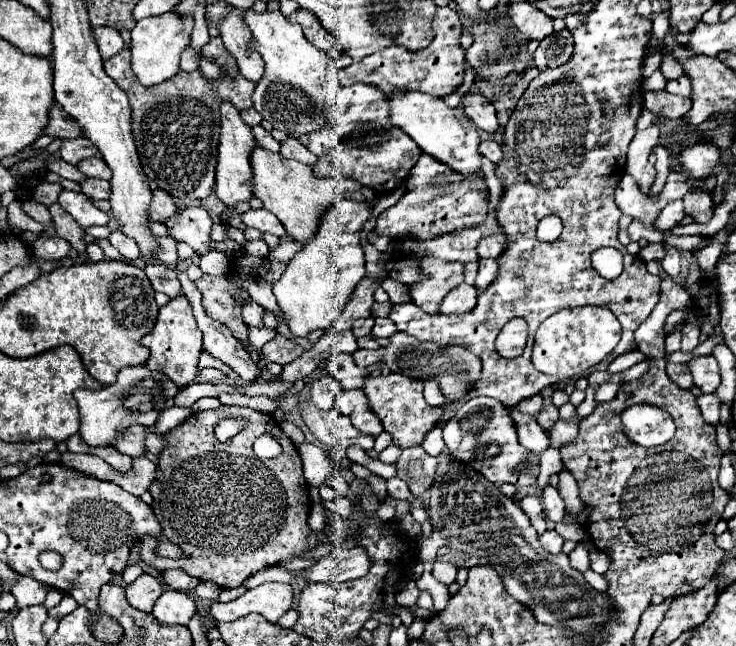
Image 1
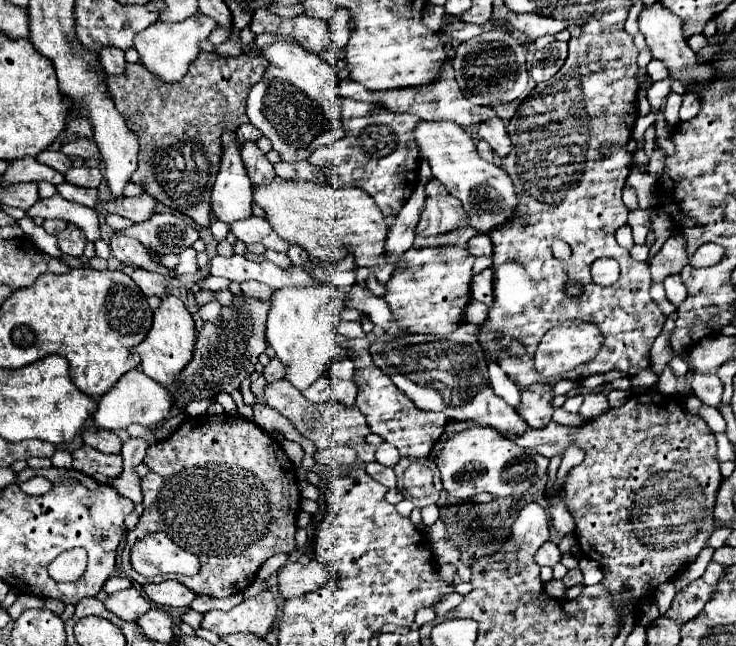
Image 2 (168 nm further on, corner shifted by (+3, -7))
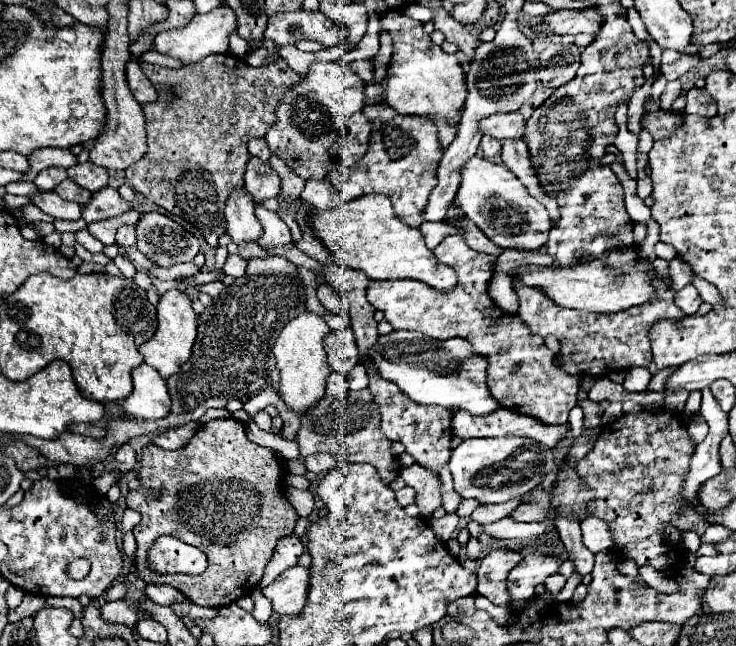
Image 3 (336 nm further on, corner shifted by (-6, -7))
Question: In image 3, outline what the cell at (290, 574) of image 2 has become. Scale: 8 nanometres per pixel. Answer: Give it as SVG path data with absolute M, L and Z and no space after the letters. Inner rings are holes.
M302 566L288 568L264 588L264 596L272 602L272 610L278 616L302 612L308 596L308 570Z

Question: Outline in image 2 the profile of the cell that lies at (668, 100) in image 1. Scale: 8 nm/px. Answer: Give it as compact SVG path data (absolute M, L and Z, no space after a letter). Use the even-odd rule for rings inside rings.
M683 94L683 106L681 106L681 112L679 112L681 120L685 122L685 120L695 118L699 108L701 108L701 102L699 102L697 94Z

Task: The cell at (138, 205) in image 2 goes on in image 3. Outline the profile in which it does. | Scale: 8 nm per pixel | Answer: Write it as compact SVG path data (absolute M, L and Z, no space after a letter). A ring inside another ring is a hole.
M102 188L92 194L92 198L82 204L82 218L86 222L98 222L98 220L108 220L114 216L120 216L132 208L130 202L126 202L116 188Z

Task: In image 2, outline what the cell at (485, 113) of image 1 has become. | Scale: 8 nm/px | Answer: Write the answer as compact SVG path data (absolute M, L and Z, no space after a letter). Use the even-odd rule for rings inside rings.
M493 116L493 120L485 120L485 124L477 126L477 136L491 144L491 148L503 158L511 150L511 140L507 136L505 124L499 116Z

